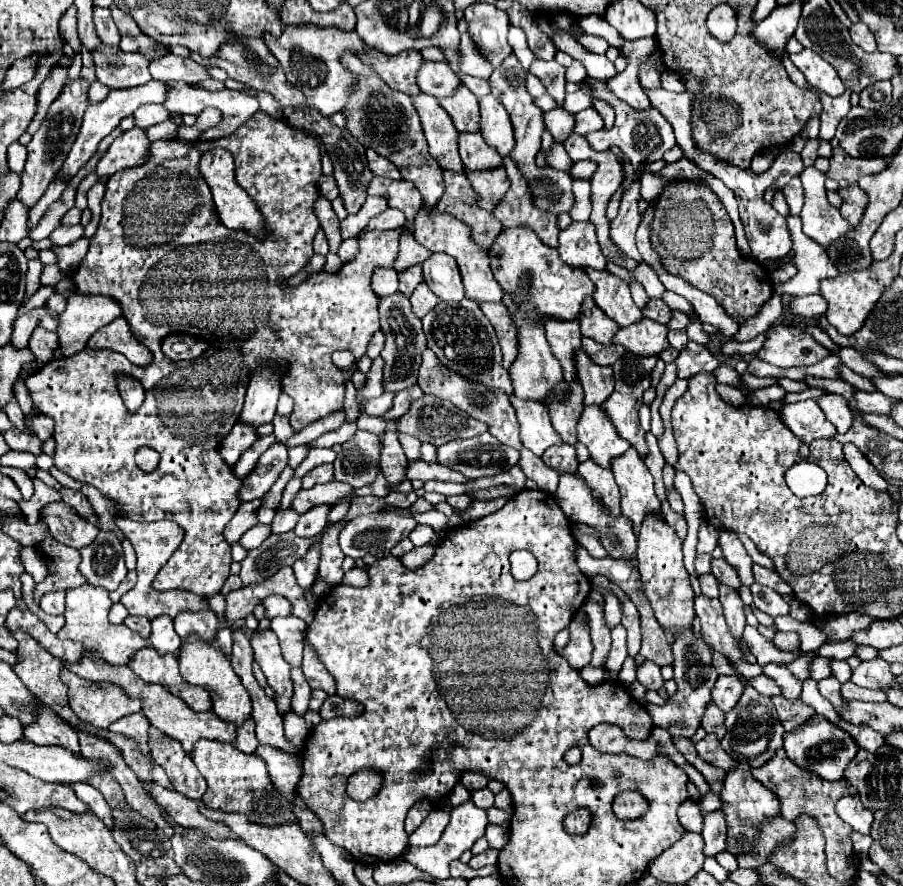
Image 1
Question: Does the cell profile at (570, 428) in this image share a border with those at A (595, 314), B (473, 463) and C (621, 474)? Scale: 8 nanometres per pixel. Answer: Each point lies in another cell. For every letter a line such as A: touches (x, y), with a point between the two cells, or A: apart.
A: apart
B: apart
C: apart

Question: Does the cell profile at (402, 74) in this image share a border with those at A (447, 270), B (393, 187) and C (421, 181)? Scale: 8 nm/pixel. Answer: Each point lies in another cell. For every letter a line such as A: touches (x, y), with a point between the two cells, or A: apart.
A: apart
B: apart
C: touches (382, 78)

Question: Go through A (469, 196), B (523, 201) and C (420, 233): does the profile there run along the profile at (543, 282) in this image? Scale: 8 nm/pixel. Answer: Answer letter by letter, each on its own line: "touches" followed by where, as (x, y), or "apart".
A: touches (494, 241)
B: touches (534, 232)
C: touches (493, 274)

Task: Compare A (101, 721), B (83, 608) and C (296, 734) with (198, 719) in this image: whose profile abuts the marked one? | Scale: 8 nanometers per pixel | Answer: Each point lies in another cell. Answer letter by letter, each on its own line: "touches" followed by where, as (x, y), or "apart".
A: touches (105, 683)
B: touches (112, 664)
C: apart

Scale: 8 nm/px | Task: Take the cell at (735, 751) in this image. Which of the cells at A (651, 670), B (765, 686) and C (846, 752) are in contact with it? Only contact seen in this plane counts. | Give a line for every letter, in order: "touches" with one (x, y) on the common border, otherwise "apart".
A: apart
B: touches (759, 692)
C: touches (782, 739)

